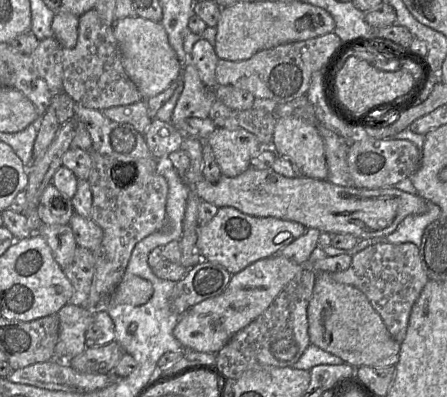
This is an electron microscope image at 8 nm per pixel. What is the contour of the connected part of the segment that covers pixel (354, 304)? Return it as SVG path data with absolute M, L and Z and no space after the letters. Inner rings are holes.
M318 272L316 275L316 281L315 286L313 290L313 295L310 299L309 305L308 305L308 324L309 324L309 337L311 344L314 344L321 349L328 351L332 353L333 355L336 355L343 359L346 363L354 366L355 368L360 366L370 366L370 367L389 367L389 366L395 366L400 358L400 344L397 342L389 333L384 321L382 320L379 313L374 309L369 299L366 297L364 293L362 293L357 288L346 285L346 284L340 284L336 281L334 281L330 274L334 272Z

